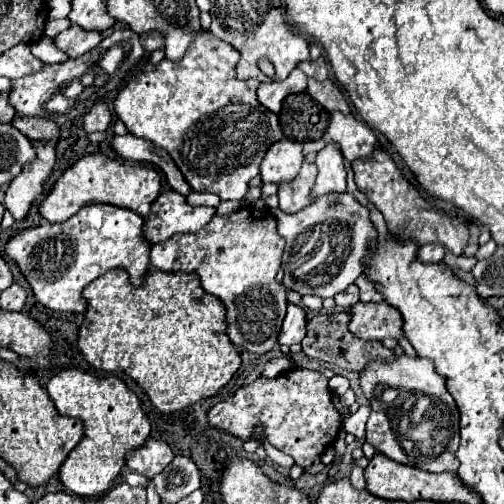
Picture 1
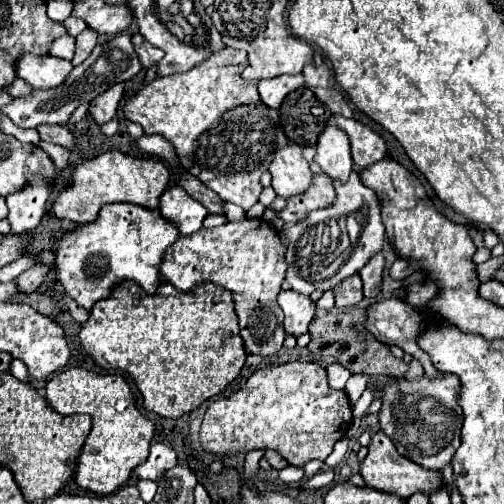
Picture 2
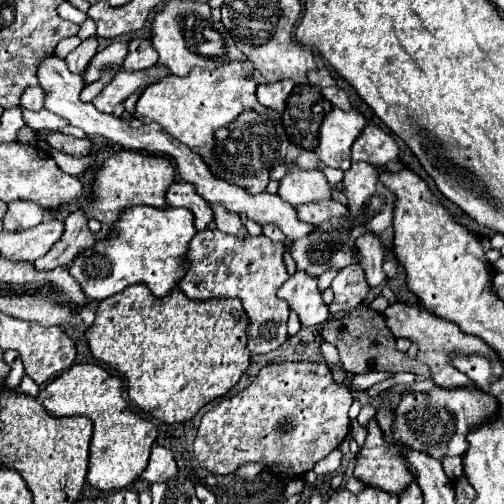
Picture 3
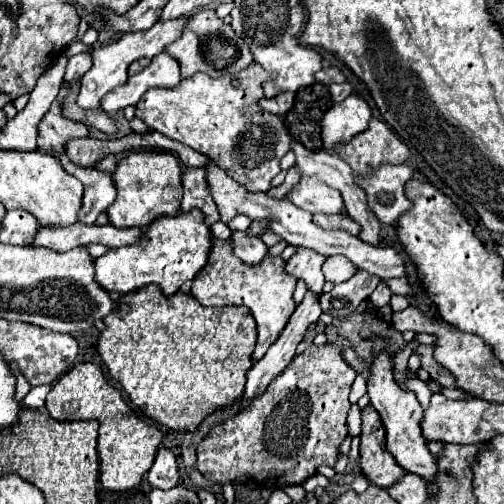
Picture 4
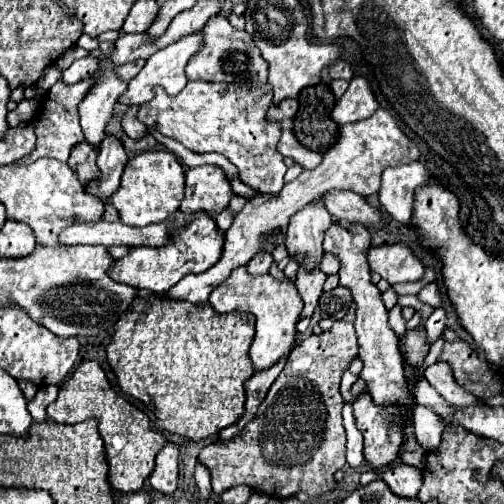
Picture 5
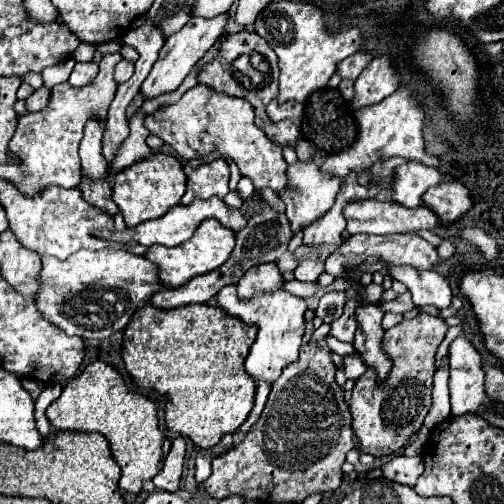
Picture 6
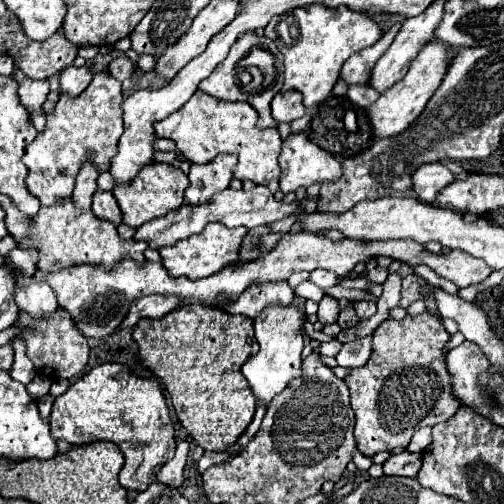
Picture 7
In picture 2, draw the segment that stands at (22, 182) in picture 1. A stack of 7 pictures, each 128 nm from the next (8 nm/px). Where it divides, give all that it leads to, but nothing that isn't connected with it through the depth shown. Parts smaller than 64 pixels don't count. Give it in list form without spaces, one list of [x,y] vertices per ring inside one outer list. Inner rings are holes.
[[[32,180],[28,188],[14,192],[6,198],[8,204],[8,222],[12,226],[12,232],[22,234],[34,230],[44,212],[46,212],[46,200],[48,200],[48,184],[40,184],[40,180]]]

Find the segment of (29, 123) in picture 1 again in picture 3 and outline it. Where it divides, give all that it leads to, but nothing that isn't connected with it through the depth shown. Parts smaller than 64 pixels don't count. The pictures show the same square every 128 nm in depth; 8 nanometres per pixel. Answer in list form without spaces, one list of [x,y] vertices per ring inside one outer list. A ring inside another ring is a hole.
[[[54,132],[48,140],[46,140],[52,148],[56,148],[58,152],[70,154],[70,156],[88,156],[92,150],[92,144],[88,138],[74,138],[74,136],[64,136],[60,132]]]

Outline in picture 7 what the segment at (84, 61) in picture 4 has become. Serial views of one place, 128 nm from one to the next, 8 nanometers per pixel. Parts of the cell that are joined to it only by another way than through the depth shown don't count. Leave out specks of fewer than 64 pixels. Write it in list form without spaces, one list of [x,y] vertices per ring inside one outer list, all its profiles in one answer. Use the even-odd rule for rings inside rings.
[[[68,66],[60,74],[60,90],[68,96],[78,96],[88,88],[90,80],[92,80],[92,70],[88,66],[82,66],[82,68]]]

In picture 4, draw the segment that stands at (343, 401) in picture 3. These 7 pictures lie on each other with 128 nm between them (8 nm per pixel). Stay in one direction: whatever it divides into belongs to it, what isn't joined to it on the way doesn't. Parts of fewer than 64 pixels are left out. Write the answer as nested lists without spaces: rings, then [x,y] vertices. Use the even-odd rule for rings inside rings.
[[[322,344],[322,346],[308,346],[304,352],[296,354],[292,362],[286,366],[284,372],[280,372],[272,384],[266,388],[264,396],[256,398],[252,402],[252,408],[248,412],[236,414],[230,420],[226,420],[222,426],[216,426],[210,430],[208,438],[204,438],[198,446],[198,470],[204,478],[228,484],[236,482],[238,478],[248,478],[252,482],[258,482],[260,486],[266,486],[270,490],[274,488],[286,488],[292,484],[304,484],[310,476],[316,474],[320,466],[332,466],[340,458],[340,444],[346,440],[342,438],[342,432],[348,434],[346,428],[346,416],[350,408],[350,386],[356,378],[356,370],[344,360],[342,348],[338,344]]]

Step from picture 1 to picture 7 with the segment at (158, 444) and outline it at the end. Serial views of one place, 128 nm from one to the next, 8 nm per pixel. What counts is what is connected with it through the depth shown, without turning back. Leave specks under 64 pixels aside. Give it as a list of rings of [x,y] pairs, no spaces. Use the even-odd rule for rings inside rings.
[[[182,440],[176,448],[176,454],[172,460],[168,460],[160,472],[156,474],[156,480],[166,484],[166,486],[172,486],[172,488],[180,488],[182,482],[184,482],[184,466],[186,466],[186,460],[188,460],[188,442]]]

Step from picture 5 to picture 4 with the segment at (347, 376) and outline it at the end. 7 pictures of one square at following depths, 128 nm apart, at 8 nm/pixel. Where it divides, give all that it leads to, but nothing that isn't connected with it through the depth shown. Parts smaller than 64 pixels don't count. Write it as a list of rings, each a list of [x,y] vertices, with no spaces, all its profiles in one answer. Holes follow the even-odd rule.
[[[358,404],[350,406],[350,412],[348,412],[348,434],[350,436],[358,436],[360,434],[360,408],[358,408]]]

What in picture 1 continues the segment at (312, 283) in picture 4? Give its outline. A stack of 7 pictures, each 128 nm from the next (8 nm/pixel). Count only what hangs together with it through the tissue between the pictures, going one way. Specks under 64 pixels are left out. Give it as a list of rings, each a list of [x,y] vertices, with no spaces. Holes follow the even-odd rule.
[[[288,304],[288,312],[284,318],[278,342],[292,346],[296,342],[302,342],[304,336],[306,336],[306,312],[296,304]]]

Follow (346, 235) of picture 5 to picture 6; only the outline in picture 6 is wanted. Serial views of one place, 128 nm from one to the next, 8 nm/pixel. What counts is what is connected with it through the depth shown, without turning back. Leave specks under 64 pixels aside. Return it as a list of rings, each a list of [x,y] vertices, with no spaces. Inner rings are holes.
[[[364,304],[356,312],[358,316],[358,330],[354,338],[354,348],[362,354],[364,362],[378,372],[378,380],[384,380],[388,376],[390,366],[388,358],[384,356],[384,350],[380,348],[380,340],[384,336],[384,330],[380,328],[384,310],[380,310],[376,304]]]

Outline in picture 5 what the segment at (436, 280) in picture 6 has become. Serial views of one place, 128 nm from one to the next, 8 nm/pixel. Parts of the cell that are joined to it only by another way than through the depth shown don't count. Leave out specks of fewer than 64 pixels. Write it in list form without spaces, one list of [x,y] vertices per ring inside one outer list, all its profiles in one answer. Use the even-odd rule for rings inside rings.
[[[404,244],[374,246],[368,252],[370,270],[380,274],[392,286],[398,282],[418,282],[424,276],[422,262],[408,252]],[[430,282],[430,284],[426,284],[426,286],[420,290],[418,300],[424,302],[424,304],[428,304],[428,306],[432,306],[432,308],[438,308],[438,306],[442,306],[444,296],[442,296],[438,284],[436,284],[436,282]]]

